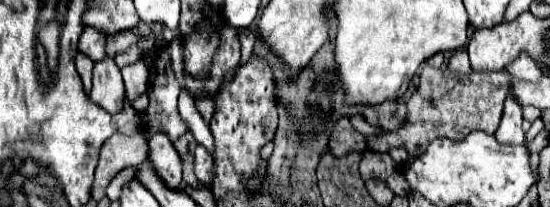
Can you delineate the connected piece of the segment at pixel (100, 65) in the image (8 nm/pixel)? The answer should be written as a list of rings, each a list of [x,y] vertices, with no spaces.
[[[106,57],[94,65],[90,99],[108,113],[120,113],[124,105],[124,81],[114,59]]]

